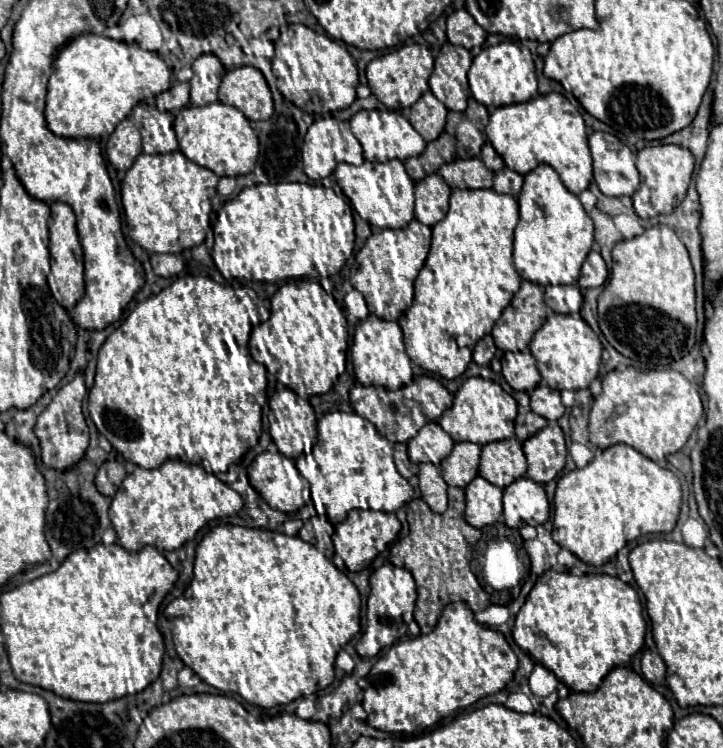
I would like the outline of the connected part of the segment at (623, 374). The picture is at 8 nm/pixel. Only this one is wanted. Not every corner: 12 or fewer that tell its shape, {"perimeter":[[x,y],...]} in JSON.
{"perimeter":[[612,370],[590,442],[678,452],[704,408],[676,370]]}

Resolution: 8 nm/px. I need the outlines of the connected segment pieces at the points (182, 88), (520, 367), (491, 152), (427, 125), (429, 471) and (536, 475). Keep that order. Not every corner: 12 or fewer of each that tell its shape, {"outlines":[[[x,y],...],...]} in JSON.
{"outlines":[[[180,82],[156,96],[156,108],[178,112],[190,104],[190,84]],[[504,352],[502,376],[514,390],[540,382],[528,352]],[[490,142],[482,146],[482,162],[492,172],[504,168],[504,160]],[[432,92],[410,106],[408,120],[426,142],[444,132],[446,106]],[[430,462],[418,464],[420,492],[432,512],[448,506],[448,486]],[[560,426],[522,444],[526,476],[546,484],[566,464]]]}

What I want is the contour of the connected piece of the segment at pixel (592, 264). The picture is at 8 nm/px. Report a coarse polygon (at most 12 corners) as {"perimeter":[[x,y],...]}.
{"perimeter":[[592,250],[582,264],[578,286],[598,288],[608,278],[606,262]]}

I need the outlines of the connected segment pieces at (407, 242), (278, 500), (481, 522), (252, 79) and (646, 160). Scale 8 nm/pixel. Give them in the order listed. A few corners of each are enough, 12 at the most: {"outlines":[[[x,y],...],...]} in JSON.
{"outlines":[[[416,218],[372,234],[352,264],[370,314],[398,320],[430,252]],[[262,452],[248,466],[254,490],[280,512],[310,504],[294,460]],[[476,476],[466,486],[468,524],[482,528],[502,514],[502,488]],[[254,66],[224,74],[218,98],[268,120],[272,94]],[[676,144],[636,154],[640,218],[670,214],[684,200],[694,156]]]}

